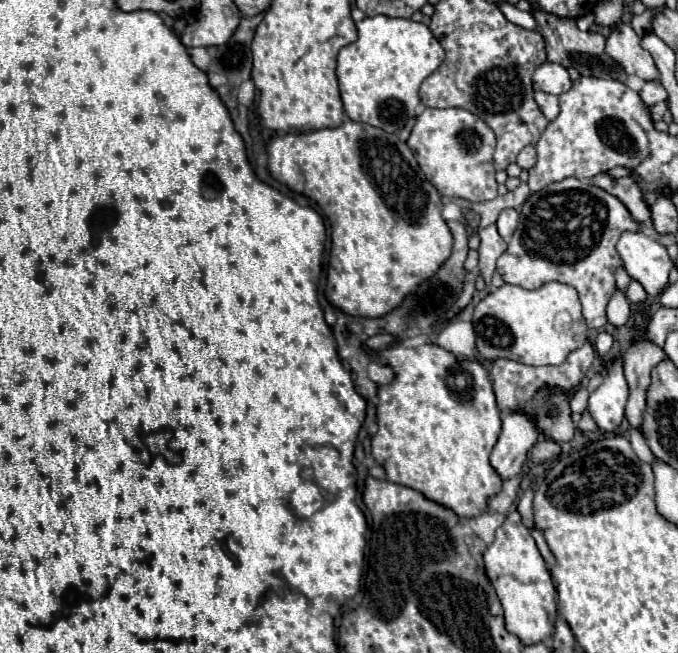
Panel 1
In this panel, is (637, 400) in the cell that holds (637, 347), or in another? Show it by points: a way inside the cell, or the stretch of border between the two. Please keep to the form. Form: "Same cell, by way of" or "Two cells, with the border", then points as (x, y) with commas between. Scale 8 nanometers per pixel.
Same cell, by way of (629, 374)

